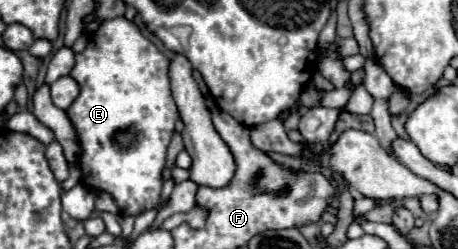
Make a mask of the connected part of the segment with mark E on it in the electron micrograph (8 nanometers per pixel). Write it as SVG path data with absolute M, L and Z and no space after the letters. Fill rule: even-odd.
M116 17L90 35L86 49L76 55L76 65L70 73L80 85L80 95L66 113L78 133L82 183L112 195L120 215L142 215L164 205L162 169L174 123L180 117L170 91L168 65L170 61L136 25ZM120 129L134 131L136 141L128 147L118 147L114 135Z

